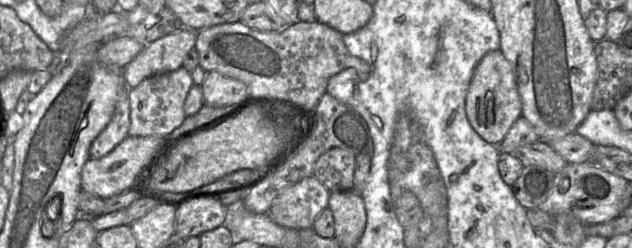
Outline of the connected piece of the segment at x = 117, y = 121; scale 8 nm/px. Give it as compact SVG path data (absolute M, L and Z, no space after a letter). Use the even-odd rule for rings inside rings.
M123 85L112 119L105 129L94 139L89 155L92 159L100 159L110 153L127 136L130 126L129 88Z

